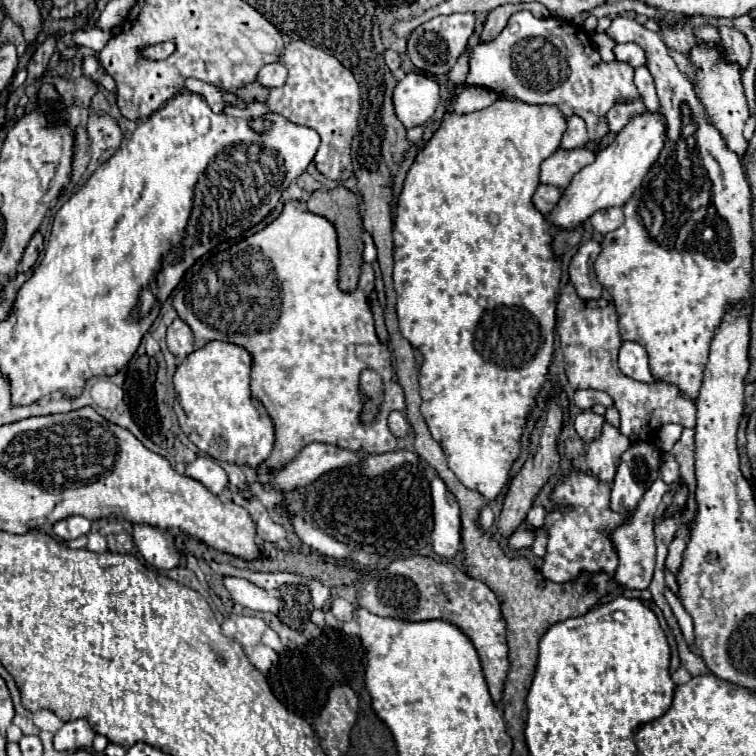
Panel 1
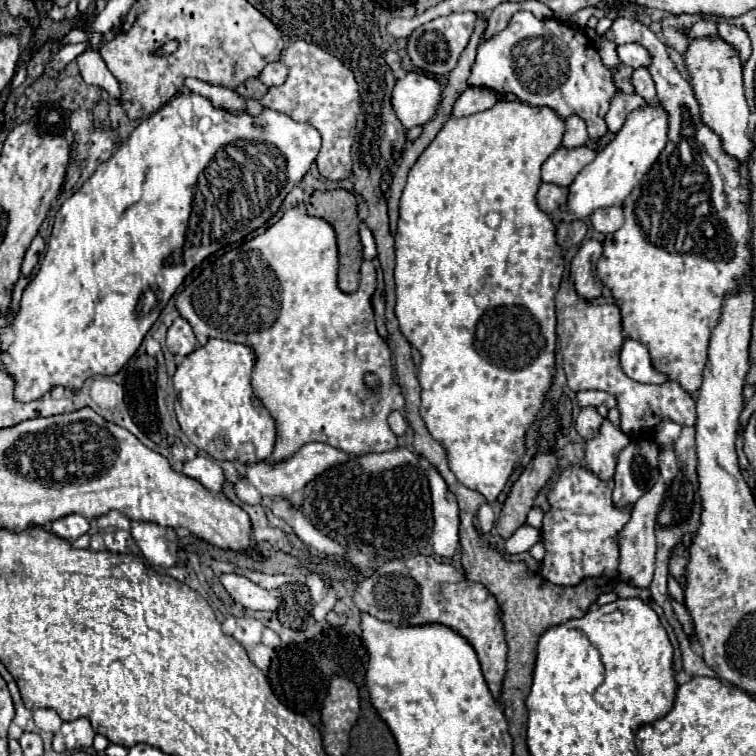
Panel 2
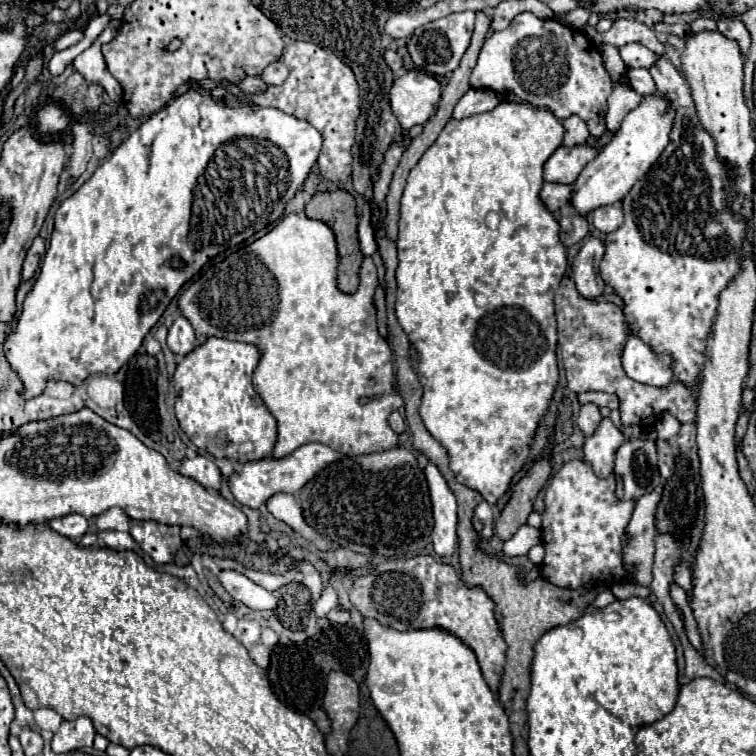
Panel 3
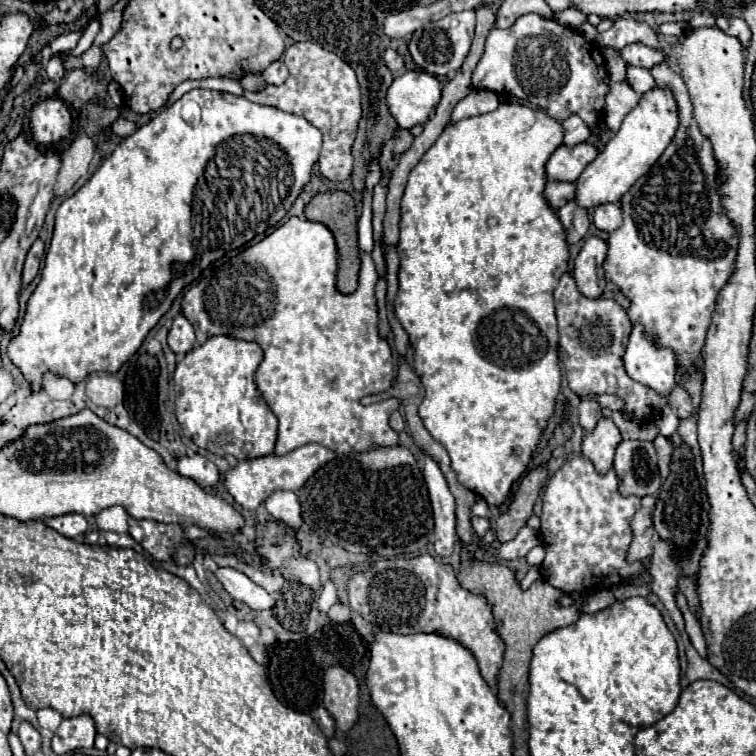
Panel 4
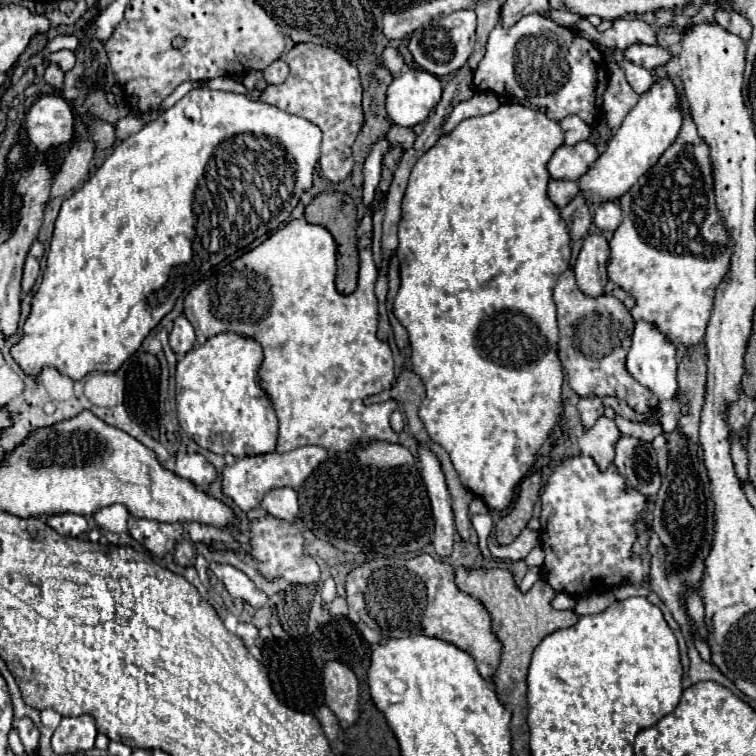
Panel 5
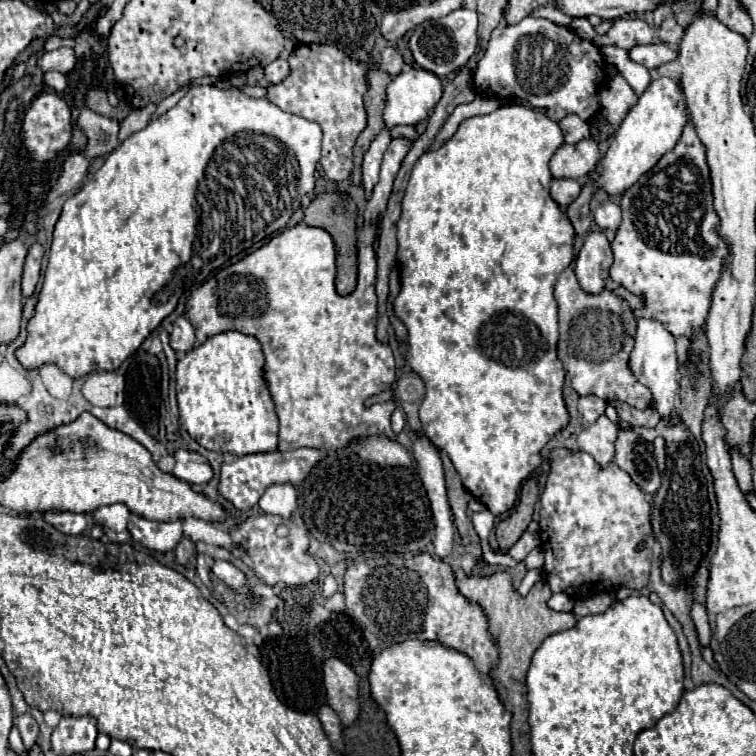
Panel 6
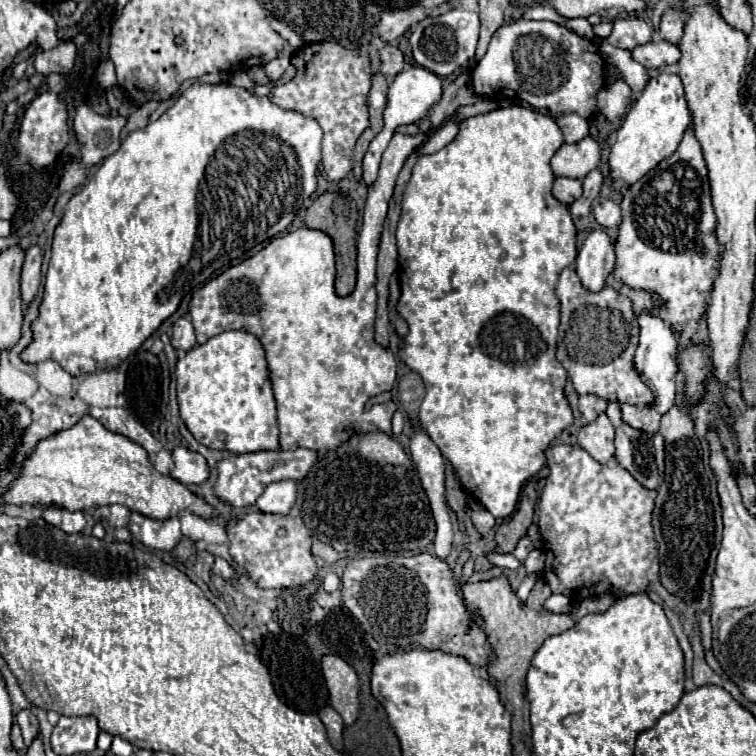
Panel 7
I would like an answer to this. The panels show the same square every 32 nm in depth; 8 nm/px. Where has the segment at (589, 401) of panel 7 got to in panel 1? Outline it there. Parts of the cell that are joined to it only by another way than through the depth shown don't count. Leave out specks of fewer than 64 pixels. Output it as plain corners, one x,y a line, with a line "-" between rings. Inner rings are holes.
584,410
576,416
574,420
574,428
576,434
584,440
584,444
590,444
592,440
596,440
602,432
602,424
604,424
604,416
594,414
592,410

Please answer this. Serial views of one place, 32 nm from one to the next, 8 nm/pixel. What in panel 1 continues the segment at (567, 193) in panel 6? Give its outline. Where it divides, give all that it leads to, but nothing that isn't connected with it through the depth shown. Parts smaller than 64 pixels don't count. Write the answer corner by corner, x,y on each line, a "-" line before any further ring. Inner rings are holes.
540,184
532,196
534,208
542,214
548,214
556,206
556,200
560,200
560,190
554,186
544,186
544,184

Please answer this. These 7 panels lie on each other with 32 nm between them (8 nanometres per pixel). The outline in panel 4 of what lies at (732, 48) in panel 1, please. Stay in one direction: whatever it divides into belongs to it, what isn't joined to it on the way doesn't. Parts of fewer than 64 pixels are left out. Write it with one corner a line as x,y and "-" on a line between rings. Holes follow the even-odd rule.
720,14
720,16
716,18
716,26
718,26
724,34
728,34
728,36
736,36
736,38
740,40
740,44
742,44
744,50
748,48
748,44
750,44
750,28
748,28
748,24
744,24
744,20
740,20
740,18
730,18
730,16
726,16
726,14

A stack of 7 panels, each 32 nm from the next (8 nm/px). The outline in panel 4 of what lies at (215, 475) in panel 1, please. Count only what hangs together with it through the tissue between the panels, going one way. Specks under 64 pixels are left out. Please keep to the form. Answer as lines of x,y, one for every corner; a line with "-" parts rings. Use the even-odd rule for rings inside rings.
196,454
196,456
182,456
178,458
178,468
176,468
178,474
186,476
186,478
192,478
196,480
202,488
214,488
220,480
220,472
218,468
204,456

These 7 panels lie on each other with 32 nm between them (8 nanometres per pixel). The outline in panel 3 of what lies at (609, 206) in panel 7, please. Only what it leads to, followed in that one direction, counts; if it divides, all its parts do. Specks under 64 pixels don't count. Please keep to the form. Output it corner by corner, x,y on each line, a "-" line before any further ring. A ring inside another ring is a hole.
618,204
596,208
596,212
592,212
594,228
604,232
604,234
618,230
622,226
622,222
624,222
624,214
622,214
622,208

